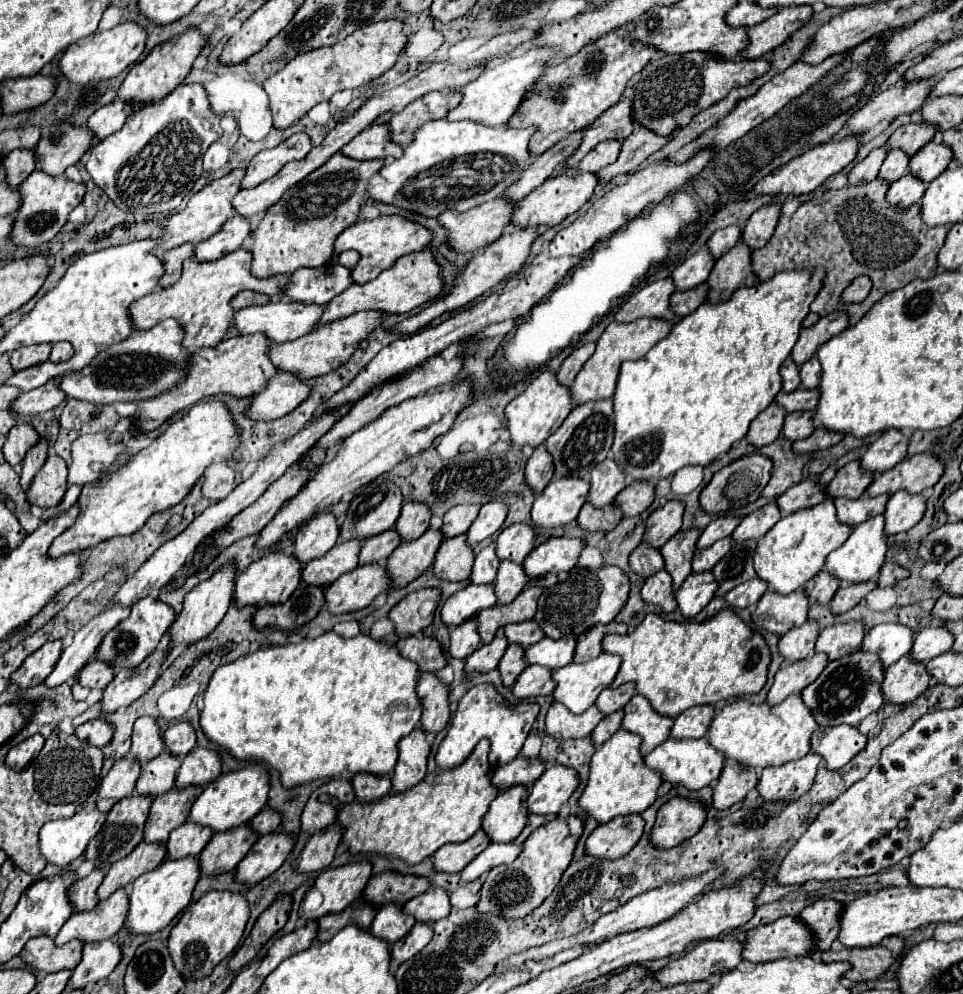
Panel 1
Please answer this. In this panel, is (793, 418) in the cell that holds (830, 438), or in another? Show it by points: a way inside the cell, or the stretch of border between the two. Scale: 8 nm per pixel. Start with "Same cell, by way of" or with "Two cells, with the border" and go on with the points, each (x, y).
Two cells, with the border (793, 442), (796, 442), (800, 439), (806, 439), (806, 437), (809, 437), (813, 433), (813, 430), (816, 430), (818, 427)

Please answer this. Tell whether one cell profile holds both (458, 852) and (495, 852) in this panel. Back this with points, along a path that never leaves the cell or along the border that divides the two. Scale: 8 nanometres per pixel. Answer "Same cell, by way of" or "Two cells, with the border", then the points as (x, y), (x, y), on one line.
Two cells, with the border (460, 874), (464, 867), (467, 867), (468, 863), (471, 863), (480, 855), (491, 842)

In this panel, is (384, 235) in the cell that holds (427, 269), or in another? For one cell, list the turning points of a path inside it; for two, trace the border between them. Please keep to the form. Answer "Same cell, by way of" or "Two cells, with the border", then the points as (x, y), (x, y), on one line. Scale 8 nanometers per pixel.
Two cells, with the border (353, 282), (360, 285), (368, 283), (368, 281), (378, 277), (382, 271), (392, 267), (404, 255), (427, 248)

